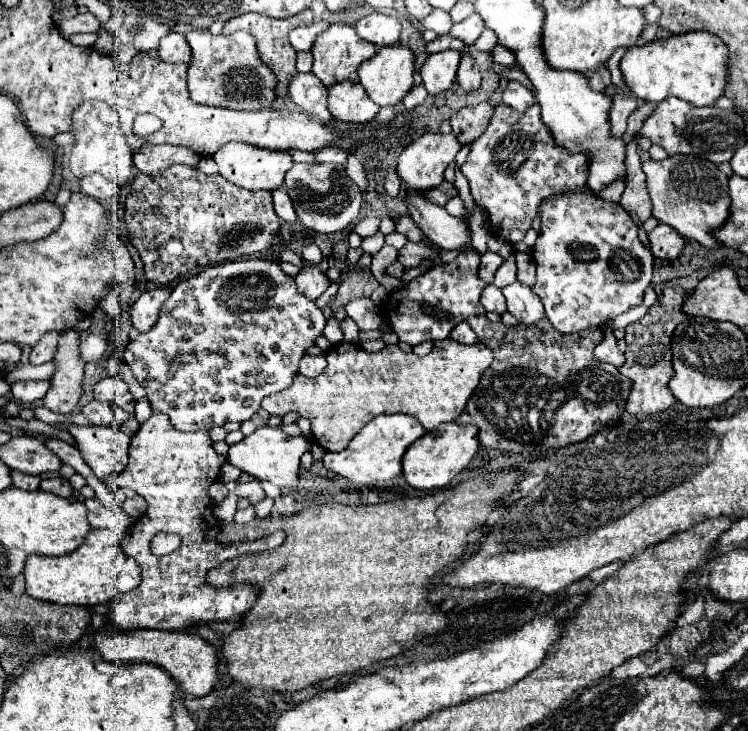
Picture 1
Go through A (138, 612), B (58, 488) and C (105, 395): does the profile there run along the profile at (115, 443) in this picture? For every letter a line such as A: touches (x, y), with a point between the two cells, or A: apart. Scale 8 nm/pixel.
A: touches (127, 455)
B: apart
C: apart

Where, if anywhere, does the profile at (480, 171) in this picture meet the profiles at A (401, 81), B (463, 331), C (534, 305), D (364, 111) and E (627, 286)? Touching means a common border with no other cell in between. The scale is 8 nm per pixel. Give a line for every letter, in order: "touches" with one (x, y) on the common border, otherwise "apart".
A: apart
B: apart
C: apart
D: apart
E: touches (548, 197)

